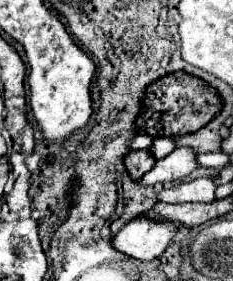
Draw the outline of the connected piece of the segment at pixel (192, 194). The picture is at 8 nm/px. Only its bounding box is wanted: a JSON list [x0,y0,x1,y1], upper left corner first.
[159,178,215,204]

